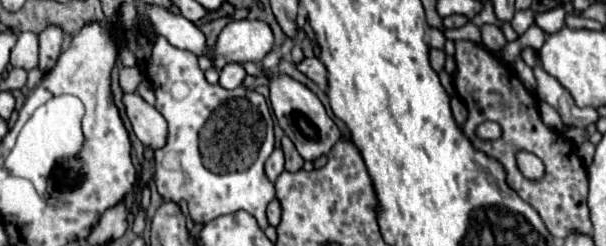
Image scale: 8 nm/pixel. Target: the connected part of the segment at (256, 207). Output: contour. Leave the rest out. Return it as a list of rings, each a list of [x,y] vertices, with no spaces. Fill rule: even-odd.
[[[162,36],[157,37],[152,45],[151,58],[147,64],[147,78],[155,90],[155,108],[163,114],[169,124],[167,144],[155,150],[155,186],[163,198],[163,202],[181,202],[185,200],[189,206],[189,216],[199,222],[211,222],[223,214],[233,214],[239,210],[249,212],[261,230],[265,230],[267,218],[265,208],[275,198],[275,188],[263,172],[263,164],[273,150],[273,120],[268,102],[257,92],[249,92],[245,88],[225,90],[221,86],[213,86],[205,80],[203,70],[197,64],[197,56],[171,48]],[[183,86],[183,94],[175,94],[175,88]]]

